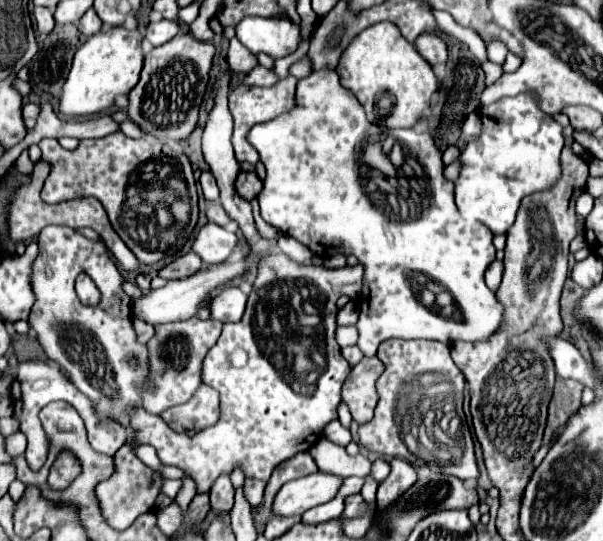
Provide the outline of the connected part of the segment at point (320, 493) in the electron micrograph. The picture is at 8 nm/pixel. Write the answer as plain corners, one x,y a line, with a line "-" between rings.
314,472
298,480
290,480
280,488
274,500
274,514
278,516
302,516
306,510
332,500
342,484
340,476

